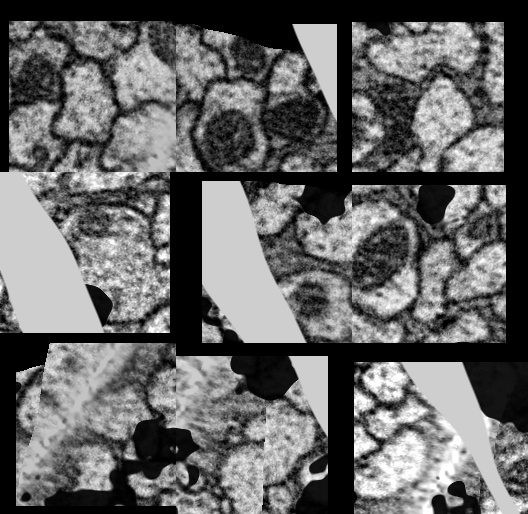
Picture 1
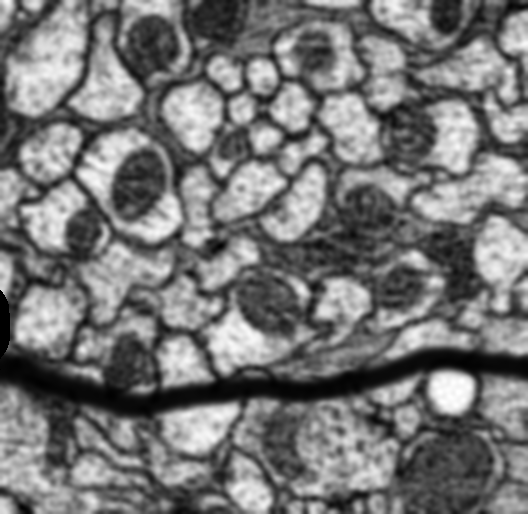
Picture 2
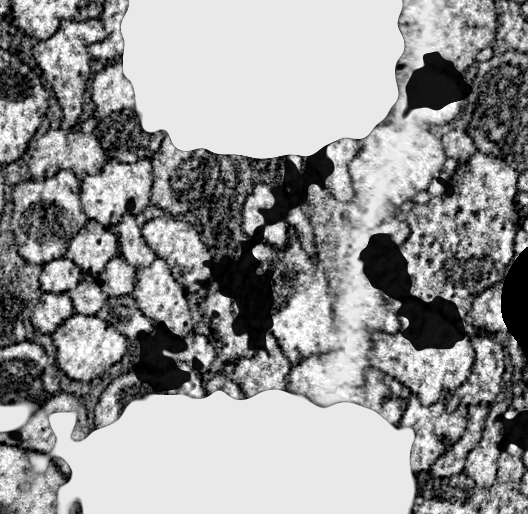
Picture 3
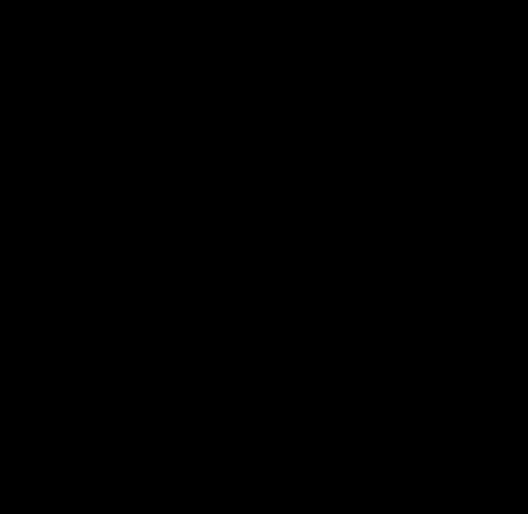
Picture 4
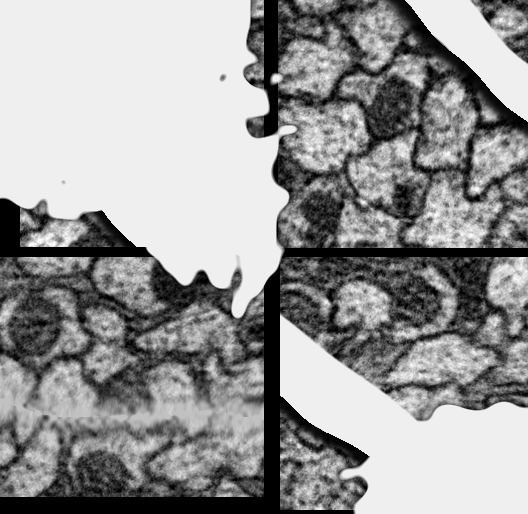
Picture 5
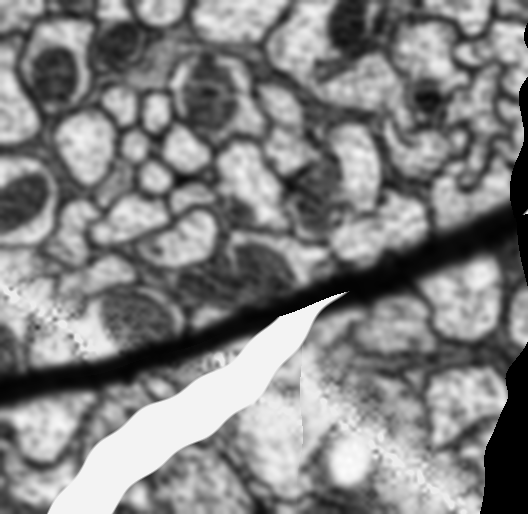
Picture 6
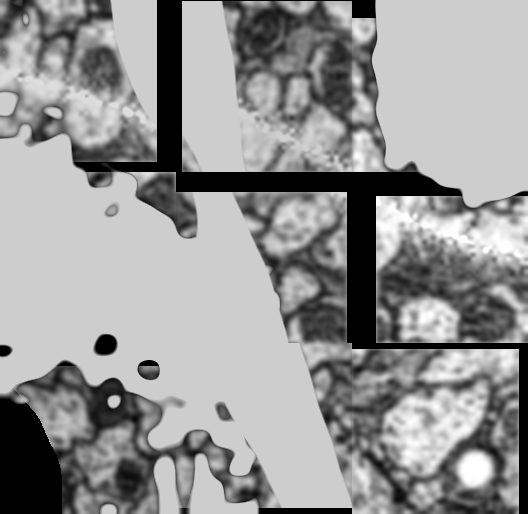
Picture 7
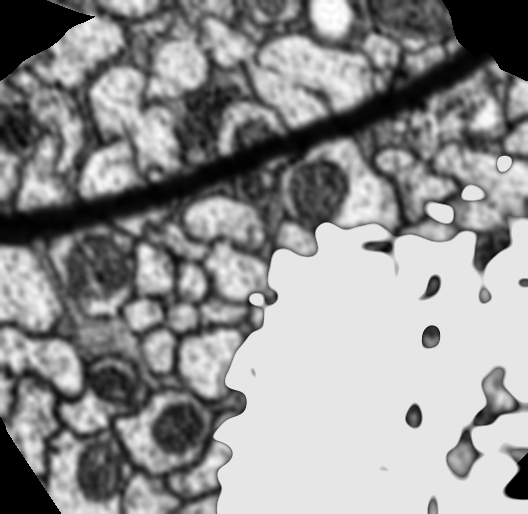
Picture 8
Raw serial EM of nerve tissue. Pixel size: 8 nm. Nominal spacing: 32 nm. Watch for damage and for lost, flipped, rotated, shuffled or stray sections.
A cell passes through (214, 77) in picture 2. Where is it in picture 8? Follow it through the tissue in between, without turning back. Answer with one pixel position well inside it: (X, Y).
(158, 346)

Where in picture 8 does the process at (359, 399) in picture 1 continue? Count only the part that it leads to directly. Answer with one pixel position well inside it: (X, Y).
(192, 282)

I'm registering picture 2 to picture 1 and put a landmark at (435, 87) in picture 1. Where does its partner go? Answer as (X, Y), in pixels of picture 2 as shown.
(488, 226)

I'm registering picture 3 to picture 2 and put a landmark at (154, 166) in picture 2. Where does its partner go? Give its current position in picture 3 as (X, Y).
(134, 392)

